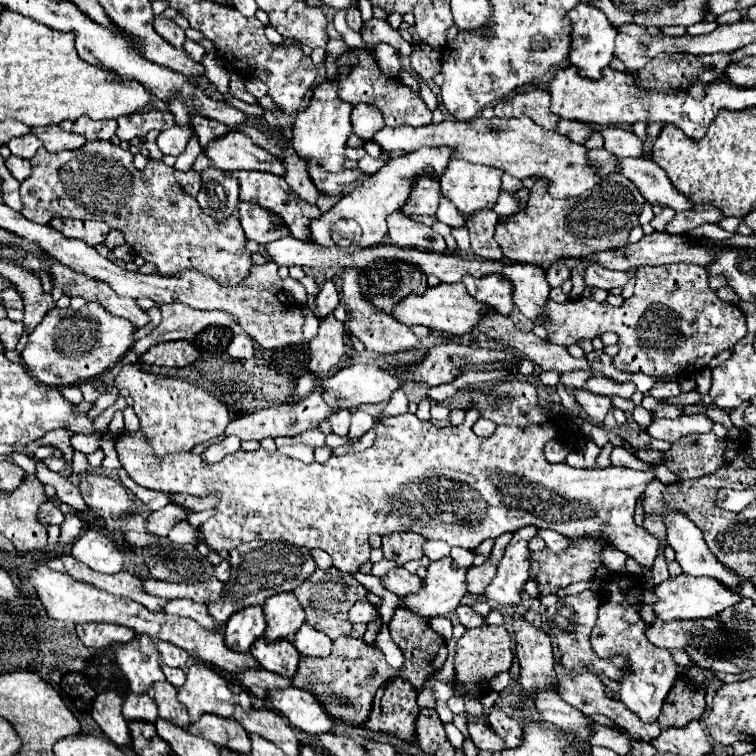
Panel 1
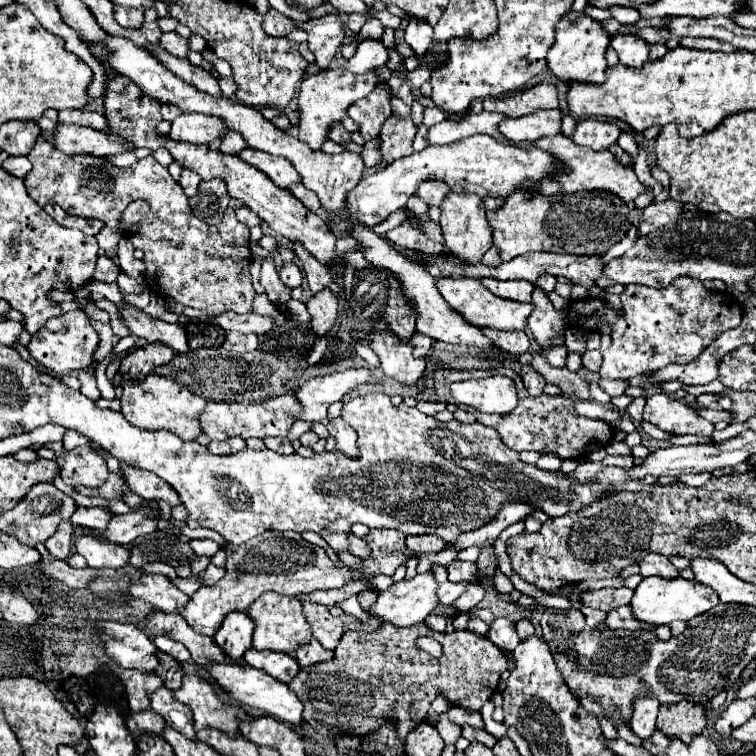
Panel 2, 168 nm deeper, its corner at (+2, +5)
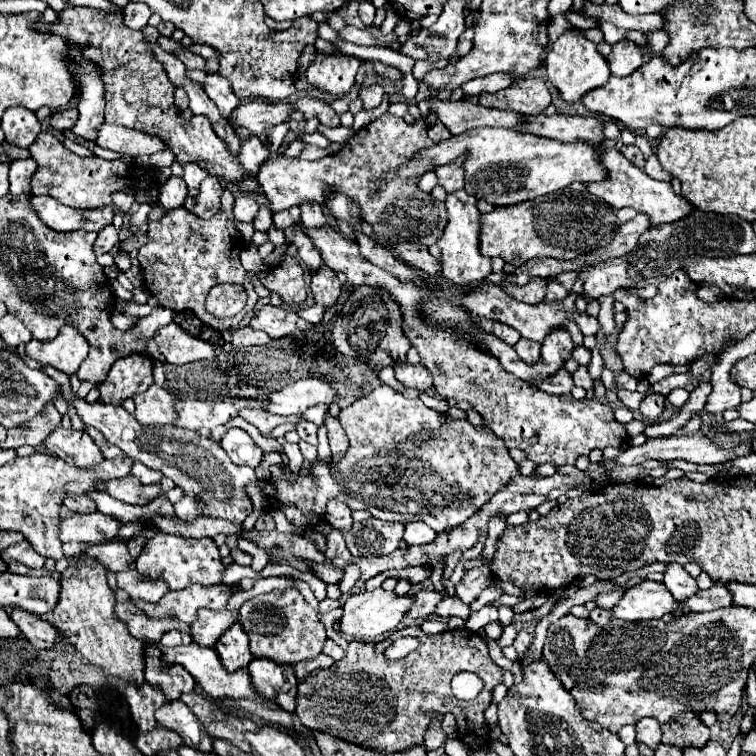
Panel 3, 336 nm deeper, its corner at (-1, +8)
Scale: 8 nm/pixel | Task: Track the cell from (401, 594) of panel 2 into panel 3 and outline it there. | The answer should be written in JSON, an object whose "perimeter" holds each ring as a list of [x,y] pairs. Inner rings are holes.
{"perimeter":[[[381,587],[375,591],[351,595],[345,599],[345,605],[343,605],[343,615],[339,619],[339,633],[345,633],[359,641],[375,641],[381,635],[389,635],[397,629],[397,625],[405,617],[405,611],[411,607],[411,603],[413,603],[413,597],[409,595],[397,597],[393,591],[383,591]]]}

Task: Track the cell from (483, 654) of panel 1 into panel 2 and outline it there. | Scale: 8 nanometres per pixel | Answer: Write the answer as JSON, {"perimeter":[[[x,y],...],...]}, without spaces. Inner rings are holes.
{"perimeter":[[[382,624],[374,632],[346,630],[332,660],[300,668],[300,674],[288,686],[304,704],[304,720],[320,734],[368,734],[382,726],[384,718],[396,718],[398,738],[404,740],[426,718],[438,692],[454,706],[480,710],[494,696],[494,690],[498,690],[504,670],[506,652],[486,636],[470,630],[442,634],[430,630],[426,624],[412,628]],[[422,636],[436,638],[444,654],[432,658],[420,650],[416,640]]]}

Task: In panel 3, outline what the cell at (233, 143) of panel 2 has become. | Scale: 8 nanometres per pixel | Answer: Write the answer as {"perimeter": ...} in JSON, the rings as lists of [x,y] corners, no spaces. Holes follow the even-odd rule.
{"perimeter":[[[253,135],[251,139],[243,141],[241,145],[241,153],[239,153],[239,163],[245,169],[245,175],[253,177],[257,175],[257,169],[263,165],[263,161],[269,157],[267,147],[259,141],[257,135]]]}

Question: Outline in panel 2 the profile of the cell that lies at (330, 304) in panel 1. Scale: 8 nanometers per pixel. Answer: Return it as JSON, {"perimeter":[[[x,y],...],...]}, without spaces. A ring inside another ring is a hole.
{"perimeter":[[[294,244],[294,252],[298,254],[298,258],[302,262],[302,268],[306,272],[306,280],[308,280],[312,294],[318,294],[318,290],[324,290],[332,284],[334,276],[330,272],[330,268],[326,268],[322,262],[318,262],[310,252],[302,250],[302,246],[298,246],[298,244]]]}

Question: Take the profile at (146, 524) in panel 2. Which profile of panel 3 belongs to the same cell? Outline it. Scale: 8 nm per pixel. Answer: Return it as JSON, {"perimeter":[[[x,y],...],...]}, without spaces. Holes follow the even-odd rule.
{"perimeter":[[[99,511],[89,515],[73,515],[65,517],[59,523],[59,539],[63,543],[77,541],[77,543],[103,543],[113,541],[117,537],[117,529],[121,527],[111,515],[103,515]]]}

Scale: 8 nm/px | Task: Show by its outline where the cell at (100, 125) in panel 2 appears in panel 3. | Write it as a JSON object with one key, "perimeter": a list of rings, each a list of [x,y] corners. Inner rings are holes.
{"perimeter":[[[65,109],[51,115],[51,127],[57,131],[67,131],[77,121],[77,109]]]}

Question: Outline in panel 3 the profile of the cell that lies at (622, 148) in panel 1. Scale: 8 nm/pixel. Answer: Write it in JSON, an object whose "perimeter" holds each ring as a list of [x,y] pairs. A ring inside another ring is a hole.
{"perimeter":[[[543,113],[539,115],[523,115],[523,133],[559,139],[559,141],[589,141],[589,143],[601,143],[603,141],[603,129],[601,121],[595,117],[567,117],[567,115],[553,115],[547,117]]]}

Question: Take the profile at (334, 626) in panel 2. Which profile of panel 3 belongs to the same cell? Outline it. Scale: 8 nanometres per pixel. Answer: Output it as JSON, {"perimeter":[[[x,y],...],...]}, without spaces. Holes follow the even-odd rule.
{"perimeter":[[[327,639],[327,641],[325,641],[323,653],[325,653],[325,655],[329,655],[333,661],[339,661],[339,659],[345,655],[345,651],[343,651],[343,649],[333,641],[333,639]]]}

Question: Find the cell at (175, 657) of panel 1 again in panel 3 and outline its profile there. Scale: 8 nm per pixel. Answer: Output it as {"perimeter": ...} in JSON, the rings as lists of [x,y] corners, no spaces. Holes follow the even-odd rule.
{"perimeter":[[[171,629],[171,631],[165,631],[165,633],[163,633],[163,637],[161,637],[161,643],[165,643],[167,647],[185,645],[185,643],[191,643],[191,635],[189,635],[189,633],[185,633],[185,631]]]}

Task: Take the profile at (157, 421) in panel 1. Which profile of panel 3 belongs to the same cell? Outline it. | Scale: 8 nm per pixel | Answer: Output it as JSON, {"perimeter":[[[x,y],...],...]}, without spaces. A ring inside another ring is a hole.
{"perimeter":[[[151,385],[145,393],[135,395],[135,419],[141,425],[167,425],[173,423],[177,413],[173,411],[173,403],[175,403],[177,395],[169,389],[161,389],[157,385]]]}

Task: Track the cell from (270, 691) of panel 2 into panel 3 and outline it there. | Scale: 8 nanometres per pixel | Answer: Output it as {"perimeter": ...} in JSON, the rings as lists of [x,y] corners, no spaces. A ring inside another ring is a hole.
{"perimeter":[[[153,643],[153,645],[161,651],[161,661],[163,661],[167,667],[181,665],[183,669],[187,669],[187,671],[193,675],[193,679],[197,681],[197,685],[199,685],[207,695],[211,695],[213,699],[221,699],[221,697],[225,697],[225,695],[233,695],[233,699],[241,699],[241,695],[251,697],[251,699],[257,699],[257,695],[253,695],[253,687],[249,687],[249,673],[247,673],[247,671],[227,673],[227,671],[221,667],[221,661],[219,661],[219,655],[215,653],[215,649],[203,647],[203,645],[197,645],[197,643],[177,645],[177,647],[165,647],[165,645],[161,645],[161,643]]]}

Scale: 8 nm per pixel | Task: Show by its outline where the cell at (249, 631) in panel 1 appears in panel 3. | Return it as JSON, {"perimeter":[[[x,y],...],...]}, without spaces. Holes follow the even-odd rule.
{"perimeter":[[[239,623],[229,627],[221,635],[221,639],[215,645],[215,651],[217,651],[225,671],[231,671],[231,673],[247,667],[249,661],[253,659],[249,653],[249,637],[245,631],[241,631]]]}

